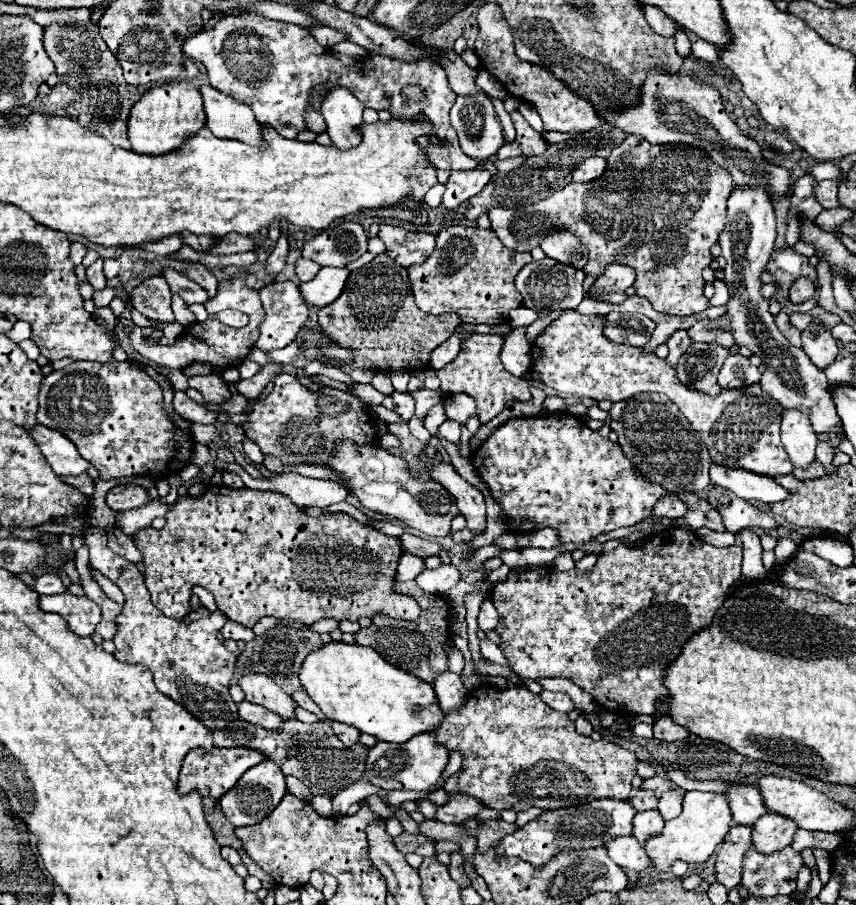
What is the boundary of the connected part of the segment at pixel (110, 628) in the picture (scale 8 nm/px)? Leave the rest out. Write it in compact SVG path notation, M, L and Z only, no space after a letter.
M101 621L95 629L103 639L113 639L117 635L117 623L115 621Z

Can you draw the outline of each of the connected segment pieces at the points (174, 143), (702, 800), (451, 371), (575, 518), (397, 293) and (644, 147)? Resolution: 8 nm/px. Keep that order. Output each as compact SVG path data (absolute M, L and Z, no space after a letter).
M189 81L165 83L149 89L131 109L129 115L129 141L135 153L143 155L165 155L179 149L191 135L197 135L205 127L203 99L199 89Z
M689 791L683 799L683 811L665 823L663 833L655 835L647 843L647 853L657 871L669 871L675 859L683 859L687 863L703 863L711 857L717 845L723 843L731 829L731 809L729 797L725 793L703 793Z
M475 333L475 335L471 335L467 341L463 341L457 359L453 359L449 365L439 369L439 373L437 373L437 377L441 379L441 389L443 389L445 395L467 393L467 395L477 399L479 421L481 423L487 423L489 419L493 419L509 403L531 401L527 381L507 373L503 363L501 363L501 349L503 349L503 343L505 343L507 335L509 333L505 333L505 335L497 335L497 333L479 335L479 333Z
M563 413L547 417L517 417L507 421L495 429L481 449L473 453L473 465L489 485L491 495L503 505L511 533L535 531L551 525L559 531L563 543L587 543L617 527L631 527L647 519L657 499L667 493L661 485L641 477L617 443L591 431L581 419Z
M387 253L377 255L371 263L353 271L339 299L331 303L331 307L319 309L319 325L323 333L335 345L353 353L353 361L349 363L331 359L333 367L343 373L351 373L353 369L375 373L417 373L421 369L429 369L431 353L455 331L459 323L461 317L455 313L423 313L413 301L407 269L391 261Z
M629 135L611 151L607 169L599 179L589 183L569 183L547 199L523 209L491 209L489 219L495 235L511 251L531 251L545 235L567 229L577 235L589 251L589 261L583 267L587 275L599 277L611 263L627 265L637 273L637 295L649 299L655 311L665 315L691 315L709 307L709 299L703 295L705 279L701 273L713 261L711 247L717 243L719 233L725 227L727 199L731 191L731 177L703 157L699 149L687 145L651 145L645 139Z

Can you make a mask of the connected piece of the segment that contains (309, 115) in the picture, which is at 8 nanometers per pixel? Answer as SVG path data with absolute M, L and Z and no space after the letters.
M307 109L305 111L305 123L311 131L319 133L319 131L325 131L325 123L323 123L323 117L315 111L315 109Z

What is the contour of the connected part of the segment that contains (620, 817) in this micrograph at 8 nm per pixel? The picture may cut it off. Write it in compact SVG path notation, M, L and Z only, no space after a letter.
M599 799L591 801L587 805L579 807L563 807L563 809L549 809L543 811L537 819L529 821L527 825L519 827L511 835L505 835L495 845L495 851L499 857L519 857L533 867L543 867L549 863L555 855L561 851L579 851L579 849L593 849L593 847L605 847L617 837L627 837L633 833L631 819L637 811L631 807L629 801L611 801L611 799Z

